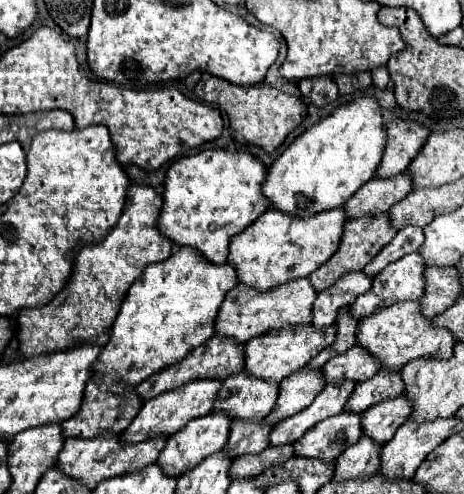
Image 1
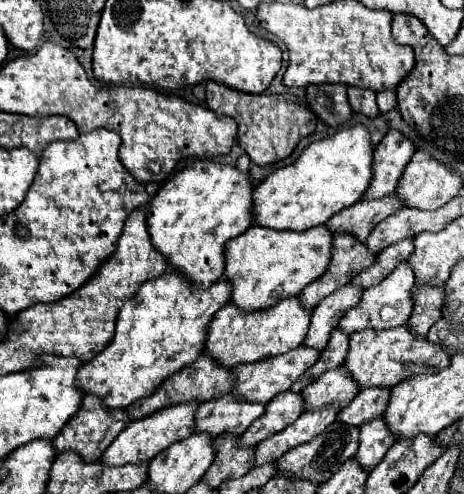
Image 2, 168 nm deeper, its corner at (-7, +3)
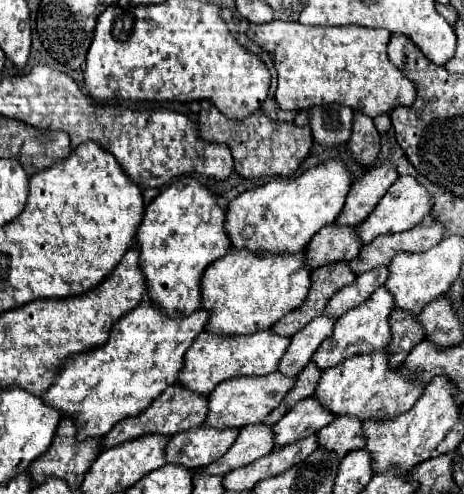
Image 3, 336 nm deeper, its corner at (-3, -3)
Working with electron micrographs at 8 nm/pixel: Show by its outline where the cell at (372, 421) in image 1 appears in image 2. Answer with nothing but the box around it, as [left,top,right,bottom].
[354,419,396,471]

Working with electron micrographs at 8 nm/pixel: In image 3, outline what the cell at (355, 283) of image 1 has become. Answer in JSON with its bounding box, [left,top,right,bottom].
[278,315,336,377]

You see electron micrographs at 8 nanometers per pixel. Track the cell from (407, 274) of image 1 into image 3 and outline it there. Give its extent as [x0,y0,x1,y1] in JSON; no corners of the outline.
[314,285,394,369]

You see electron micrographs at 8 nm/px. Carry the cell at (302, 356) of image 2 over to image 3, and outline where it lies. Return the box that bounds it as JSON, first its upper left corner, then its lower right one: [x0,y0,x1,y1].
[204,371,294,427]

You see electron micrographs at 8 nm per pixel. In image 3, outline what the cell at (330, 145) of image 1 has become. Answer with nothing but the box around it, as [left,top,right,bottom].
[226,159,352,253]

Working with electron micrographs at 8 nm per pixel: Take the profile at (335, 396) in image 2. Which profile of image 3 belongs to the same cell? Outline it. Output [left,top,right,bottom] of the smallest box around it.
[274,397,336,447]

